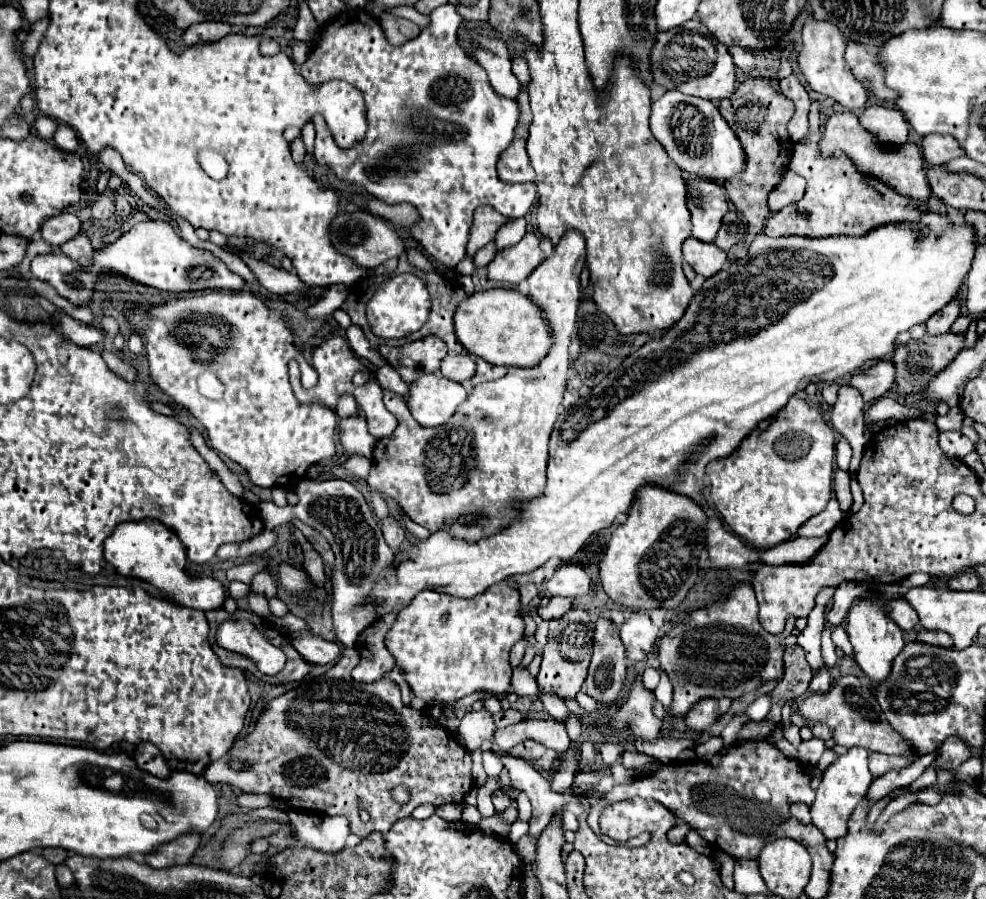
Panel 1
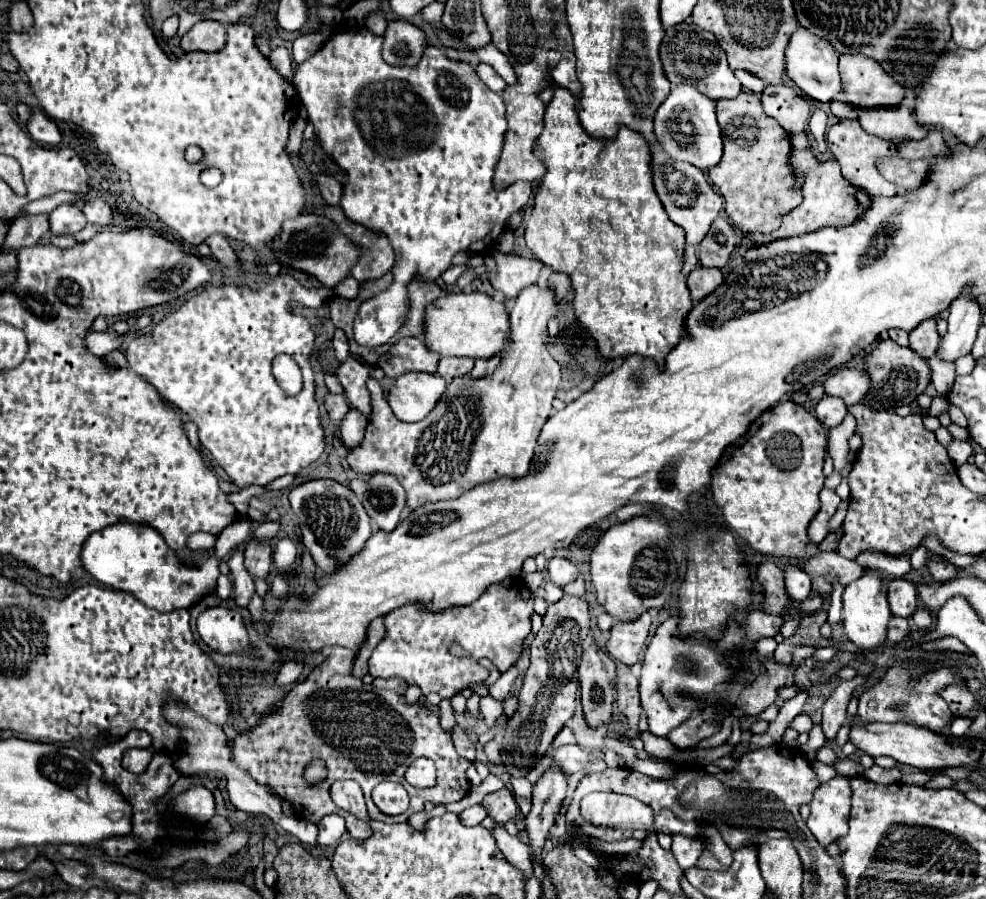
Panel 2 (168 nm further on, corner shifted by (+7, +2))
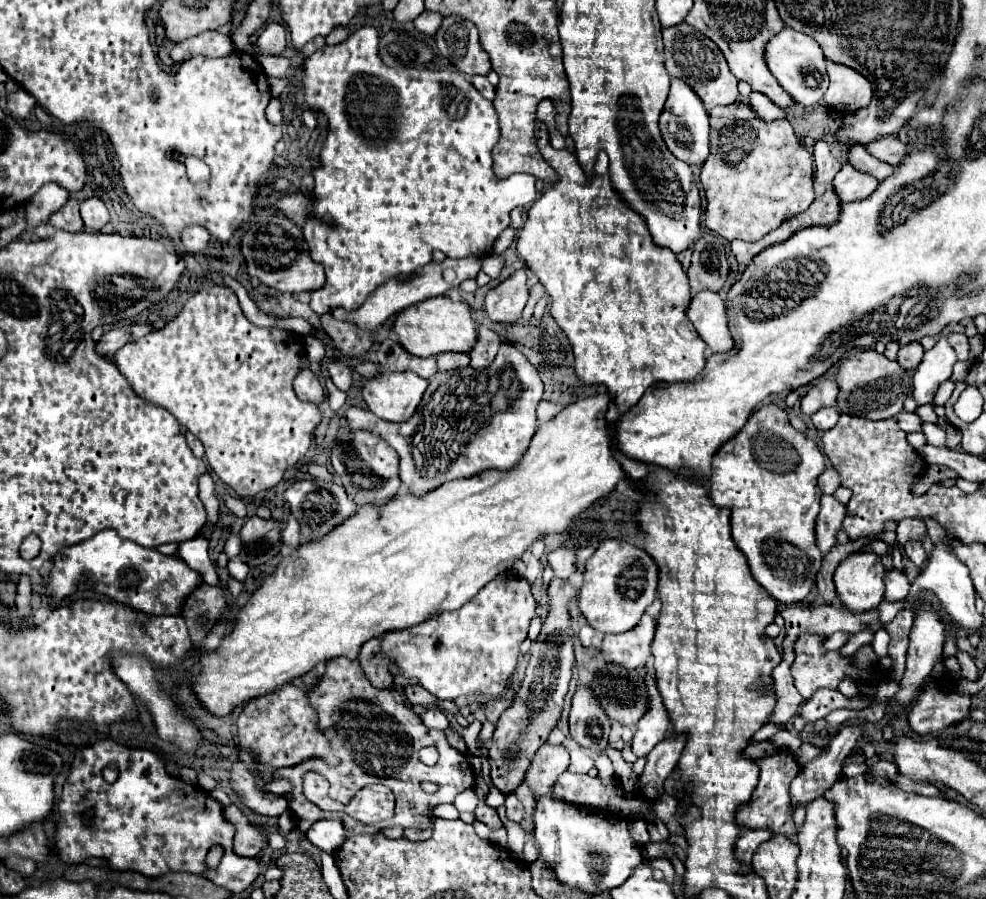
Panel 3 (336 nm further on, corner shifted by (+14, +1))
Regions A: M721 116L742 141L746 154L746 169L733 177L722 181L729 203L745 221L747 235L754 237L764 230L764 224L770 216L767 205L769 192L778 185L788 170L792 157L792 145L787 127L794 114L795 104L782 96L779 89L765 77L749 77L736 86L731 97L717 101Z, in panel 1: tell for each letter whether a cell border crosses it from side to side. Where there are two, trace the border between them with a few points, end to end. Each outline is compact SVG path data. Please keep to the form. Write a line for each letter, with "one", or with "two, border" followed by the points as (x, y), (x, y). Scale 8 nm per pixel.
A: one

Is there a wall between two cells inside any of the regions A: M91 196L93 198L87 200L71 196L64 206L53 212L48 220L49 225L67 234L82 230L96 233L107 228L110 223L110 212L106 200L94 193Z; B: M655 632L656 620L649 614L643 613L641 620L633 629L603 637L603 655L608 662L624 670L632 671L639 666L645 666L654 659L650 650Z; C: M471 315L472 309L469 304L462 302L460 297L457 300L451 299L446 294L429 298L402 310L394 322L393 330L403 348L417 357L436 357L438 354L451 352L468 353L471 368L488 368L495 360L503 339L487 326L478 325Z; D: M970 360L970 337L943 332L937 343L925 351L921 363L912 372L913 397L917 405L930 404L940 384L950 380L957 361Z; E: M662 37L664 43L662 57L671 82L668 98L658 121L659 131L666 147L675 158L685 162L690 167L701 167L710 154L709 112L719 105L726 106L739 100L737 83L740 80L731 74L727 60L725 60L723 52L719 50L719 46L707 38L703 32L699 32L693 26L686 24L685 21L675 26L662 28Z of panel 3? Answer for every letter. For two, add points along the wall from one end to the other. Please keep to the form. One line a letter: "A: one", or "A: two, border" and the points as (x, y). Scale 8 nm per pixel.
A: two, border (80, 200), (79, 212), (84, 229)
B: one
C: two, border (478, 325), (477, 339), (468, 353)
D: two, border (950, 334), (948, 341), (952, 345), (958, 360)
E: two, border (671, 79), (677, 78), (684, 81), (696, 93), (708, 113)

